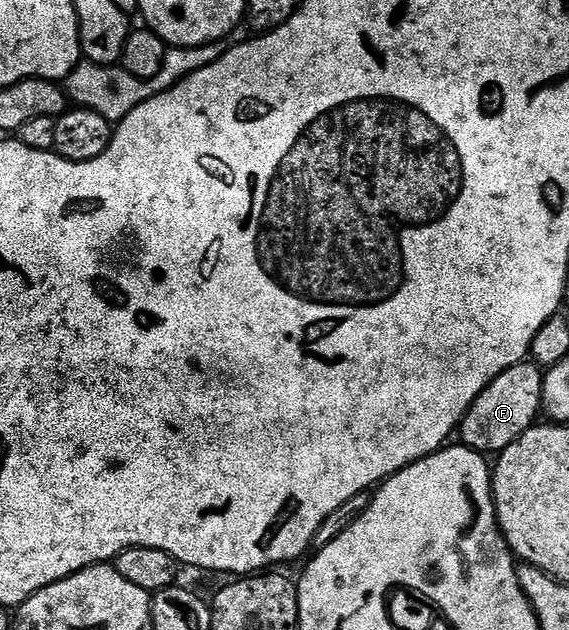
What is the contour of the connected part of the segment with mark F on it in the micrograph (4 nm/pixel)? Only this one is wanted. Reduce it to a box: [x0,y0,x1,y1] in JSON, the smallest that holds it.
[461,360,544,452]

